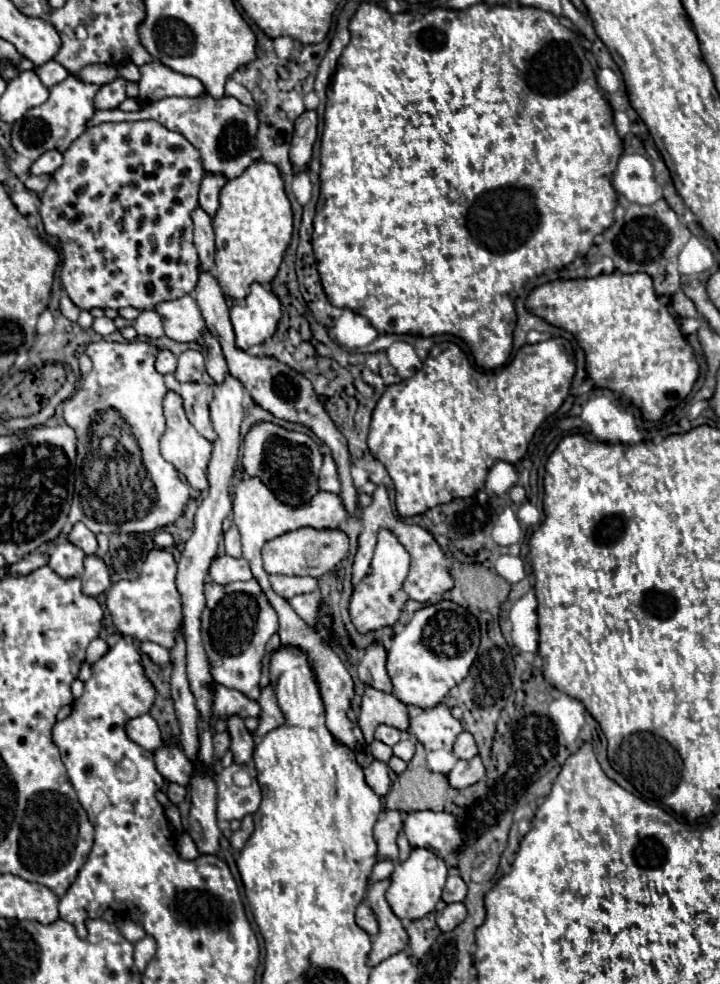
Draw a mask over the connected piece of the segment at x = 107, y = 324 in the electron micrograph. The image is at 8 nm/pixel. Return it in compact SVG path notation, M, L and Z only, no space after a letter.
M100 317L100 319L94 319L92 329L94 329L96 333L100 333L100 335L106 337L106 335L112 335L112 333L116 331L116 325L114 325L114 321L108 319L108 317Z

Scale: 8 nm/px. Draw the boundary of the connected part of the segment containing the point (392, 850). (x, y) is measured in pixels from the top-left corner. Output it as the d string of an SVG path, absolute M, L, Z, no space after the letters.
M382 811L376 827L374 837L378 843L378 859L394 859L398 861L398 845L396 837L402 831L402 815L400 811Z

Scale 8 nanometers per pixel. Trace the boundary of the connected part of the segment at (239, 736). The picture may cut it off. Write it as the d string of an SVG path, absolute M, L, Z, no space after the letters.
M230 715L230 717L226 717L226 725L228 725L228 733L232 737L230 751L234 755L234 761L246 765L254 753L254 739L252 739L250 731L246 729L244 719L240 715Z

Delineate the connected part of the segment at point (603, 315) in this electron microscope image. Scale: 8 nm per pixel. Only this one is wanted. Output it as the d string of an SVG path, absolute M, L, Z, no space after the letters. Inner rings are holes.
M616 271L598 277L548 281L528 295L526 309L554 327L570 331L586 353L586 371L594 385L628 397L642 411L646 421L662 419L670 409L684 401L700 375L700 365L690 343L686 341L676 317L668 311L668 307L660 305L652 287L652 279L646 273L624 275Z

